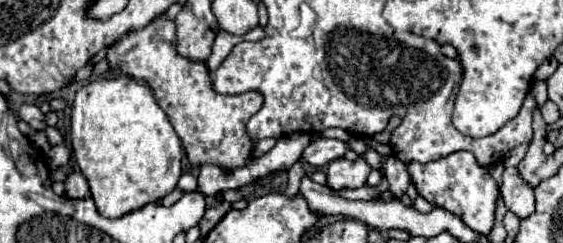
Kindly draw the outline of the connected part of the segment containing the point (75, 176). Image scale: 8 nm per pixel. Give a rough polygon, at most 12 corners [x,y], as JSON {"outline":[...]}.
{"outline":[[83,174],[65,180],[67,198],[87,198],[89,186]]}

